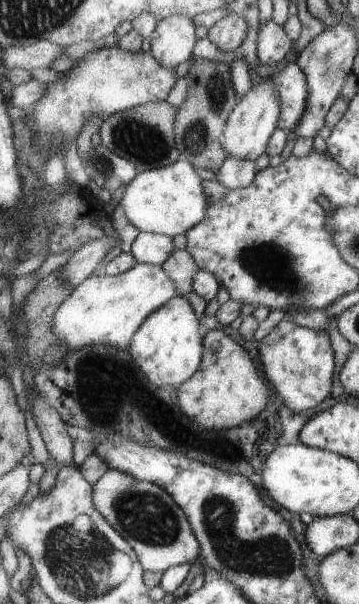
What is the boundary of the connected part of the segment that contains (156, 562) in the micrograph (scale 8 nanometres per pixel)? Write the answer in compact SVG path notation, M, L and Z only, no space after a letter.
M109 468L93 485L94 507L130 544L145 571L161 574L172 565L194 564L200 546L186 514L173 497L156 484L138 481L129 473Z

